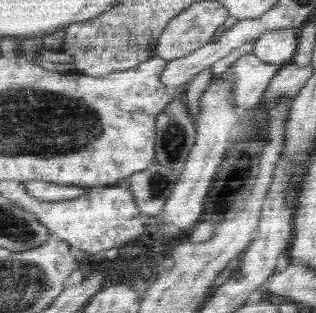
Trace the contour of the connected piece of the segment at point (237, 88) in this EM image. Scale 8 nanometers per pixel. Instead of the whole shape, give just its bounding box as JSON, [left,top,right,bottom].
[220,54,281,109]

